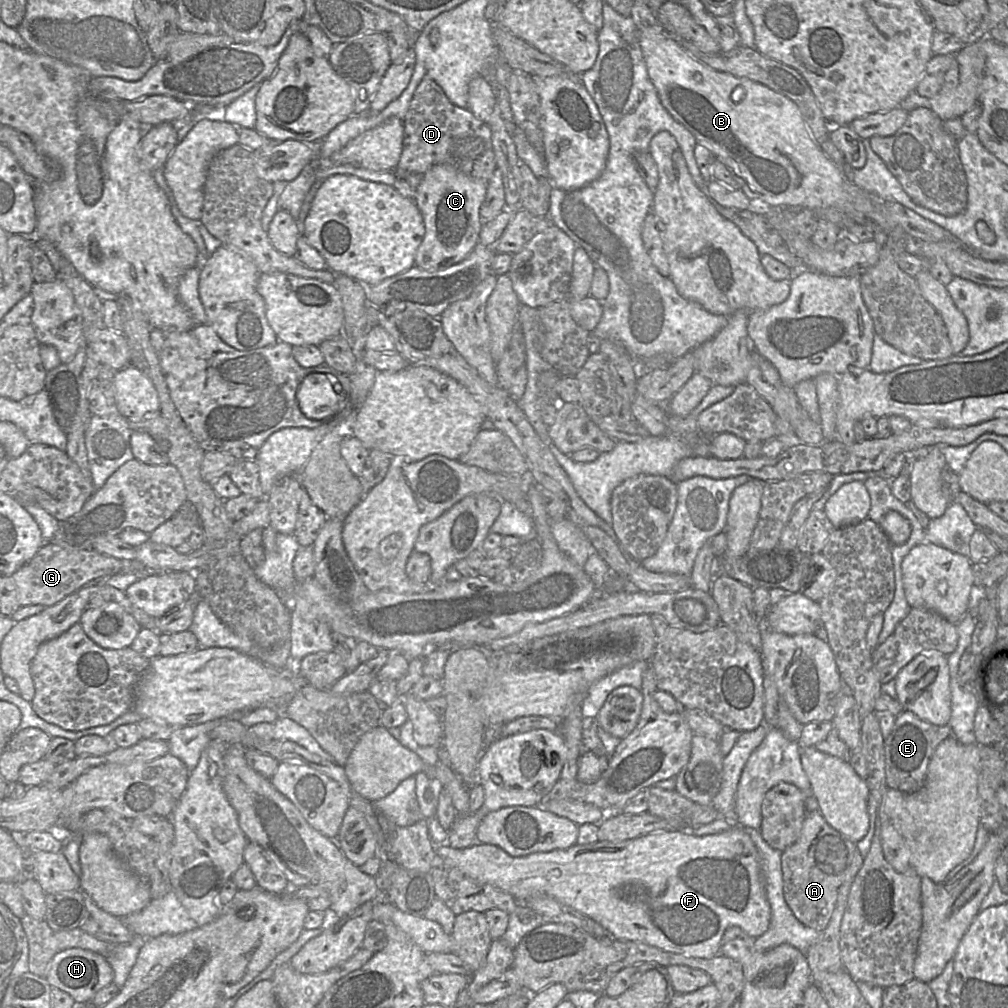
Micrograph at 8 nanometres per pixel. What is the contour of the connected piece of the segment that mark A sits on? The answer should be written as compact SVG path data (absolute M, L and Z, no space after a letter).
M819 810L806 814L798 840L788 847L781 856L785 901L794 916L803 925L818 932L823 932L828 926L836 906L838 889L845 881L856 849L855 843L827 824Z

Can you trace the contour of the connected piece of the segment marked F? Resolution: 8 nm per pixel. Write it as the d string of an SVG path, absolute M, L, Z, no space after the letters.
M735 826L719 834L696 837L689 831L659 831L620 842L597 841L592 844L575 844L566 849L537 852L522 857L513 857L503 849L475 842L466 848L453 848L448 843L435 845L435 853L448 865L458 868L465 876L480 883L490 884L512 895L516 901L525 901L537 895L547 895L561 905L572 908L601 925L616 940L629 940L648 944L661 950L692 958L711 959L720 954L721 939L727 928L738 926L749 938L763 935L770 925L771 908L767 900L764 880L757 849L742 826Z

